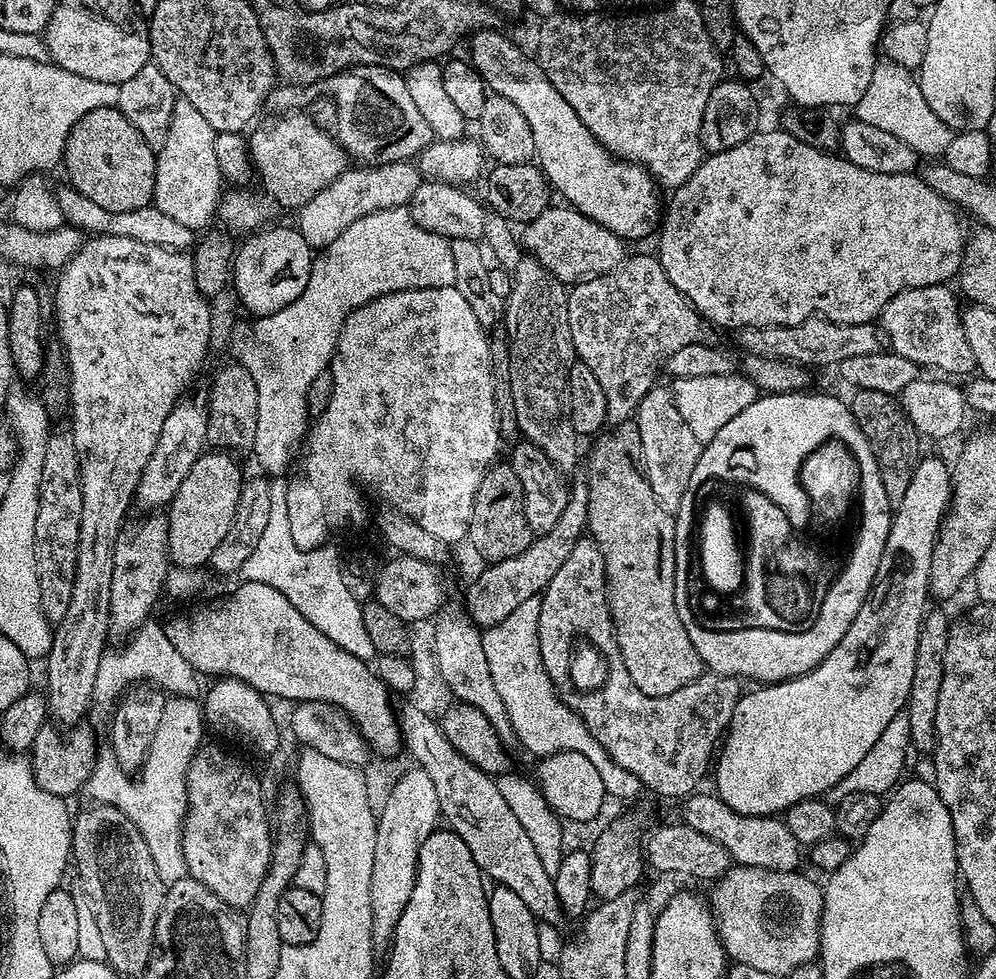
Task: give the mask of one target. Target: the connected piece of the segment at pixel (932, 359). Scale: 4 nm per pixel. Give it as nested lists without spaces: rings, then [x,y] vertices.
[[[935,284],[934,286],[922,286],[921,288],[902,290],[902,294],[890,298],[890,302],[886,302],[886,306],[880,311],[878,328],[882,333],[883,339],[886,341],[887,347],[891,351],[902,354],[902,358],[910,358],[910,362],[914,362],[921,369],[941,368],[944,371],[941,373],[956,378],[959,372],[967,370],[968,364],[970,368],[972,351],[964,333],[962,304],[956,301],[957,293],[955,291],[952,293],[950,289],[951,287]]]

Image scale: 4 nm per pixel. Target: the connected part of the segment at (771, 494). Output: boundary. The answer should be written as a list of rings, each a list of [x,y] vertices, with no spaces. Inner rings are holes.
[[[801,390],[799,392],[760,394],[757,395],[754,402],[750,402],[750,406],[746,406],[746,410],[742,410],[742,414],[730,418],[730,422],[726,422],[726,426],[722,426],[722,430],[718,430],[718,434],[714,434],[714,438],[701,447],[700,461],[698,466],[694,466],[694,475],[690,477],[690,486],[686,486],[686,494],[682,494],[682,506],[674,514],[676,521],[676,589],[674,590],[674,602],[678,610],[678,618],[682,618],[682,626],[686,626],[686,634],[690,634],[690,642],[694,642],[694,650],[698,650],[700,660],[704,663],[708,672],[735,676],[743,678],[745,681],[747,681],[746,679],[756,680],[752,682],[759,682],[761,685],[777,684],[780,680],[792,680],[795,676],[804,676],[811,668],[818,666],[826,658],[826,654],[830,654],[830,650],[834,650],[834,646],[838,646],[838,642],[842,642],[842,634],[846,634],[846,630],[850,630],[850,622],[854,622],[854,614],[858,614],[858,610],[874,582],[874,574],[878,574],[878,562],[882,558],[882,550],[886,546],[886,538],[890,534],[894,505],[886,498],[886,489],[882,487],[882,478],[878,474],[878,462],[874,462],[874,454],[870,450],[870,446],[866,442],[858,422],[854,422],[851,407],[845,401],[843,404],[836,396],[823,396],[820,392],[812,391]],[[832,432],[836,432],[838,436],[842,436],[845,440],[848,440],[848,443],[852,444],[852,448],[855,448],[857,455],[860,456],[860,463],[864,469],[864,528],[860,534],[860,542],[856,545],[856,552],[853,552],[851,564],[848,565],[844,576],[840,578],[839,584],[836,584],[835,588],[832,589],[832,595],[828,596],[828,601],[824,604],[823,611],[820,613],[820,620],[817,620],[816,627],[812,628],[812,632],[808,632],[808,635],[786,636],[781,635],[780,632],[768,632],[768,628],[748,628],[748,624],[744,624],[744,612],[748,612],[748,608],[756,608],[756,596],[760,596],[760,600],[768,600],[768,592],[756,592],[756,588],[768,588],[768,580],[756,580],[756,576],[768,576],[768,572],[764,572],[764,564],[768,564],[768,560],[764,560],[764,556],[768,556],[768,544],[764,544],[764,540],[760,540],[760,528],[764,528],[764,524],[768,524],[768,532],[772,532],[772,528],[776,528],[776,524],[772,524],[772,512],[779,512],[780,514],[785,512],[786,515],[792,516],[792,520],[797,523],[804,520],[804,515],[810,512],[808,496],[800,484],[800,467],[804,459],[819,446],[820,440],[824,440],[824,437]],[[764,500],[785,501],[786,507],[772,508],[772,504],[764,504]]]

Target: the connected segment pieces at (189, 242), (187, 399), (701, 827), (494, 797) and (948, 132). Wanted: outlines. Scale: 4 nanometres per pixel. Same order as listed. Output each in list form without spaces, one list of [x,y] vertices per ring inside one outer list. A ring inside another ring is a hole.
[[[71,186],[57,187],[55,189],[56,201],[64,215],[64,224],[80,229],[81,233],[89,237],[113,236],[114,238],[134,238],[134,242],[150,242],[154,246],[163,248],[174,248],[177,250],[188,250],[197,243],[198,236],[193,229],[182,226],[174,218],[162,214],[155,203],[142,206],[142,210],[106,210],[90,202],[83,194]]]
[[[185,394],[170,410],[169,417],[162,425],[162,434],[158,434],[158,446],[154,446],[154,454],[150,454],[150,462],[142,470],[142,478],[136,487],[134,497],[137,505],[148,510],[160,510],[172,503],[178,494],[178,486],[182,486],[182,478],[190,474],[190,466],[198,462],[208,444],[208,398],[207,395],[192,396]]]
[[[704,790],[697,791],[695,794],[687,797],[683,804],[683,823],[689,824],[694,830],[698,830],[702,834],[706,834],[706,838],[714,838],[714,842],[722,842],[722,846],[726,846],[726,850],[732,855],[733,861],[737,865],[746,868],[778,870],[779,872],[795,872],[801,867],[800,851],[802,851],[802,845],[798,838],[790,832],[783,819],[776,816],[747,816],[746,814],[738,814],[734,810],[730,810],[730,806],[726,806],[726,802],[722,802],[719,796],[715,794],[707,796]]]
[[[409,702],[403,706],[398,712],[403,747],[416,759],[413,761],[430,774],[430,782],[434,782],[434,790],[438,793],[441,817],[446,824],[448,820],[447,827],[466,842],[481,873],[489,881],[496,880],[492,882],[499,887],[514,890],[514,894],[530,906],[537,921],[561,919],[553,873],[542,866],[542,858],[538,858],[530,834],[522,830],[522,822],[518,822],[514,810],[510,810],[506,798],[502,798],[499,783],[460,754],[431,715],[422,713]]]
[[[884,58],[874,66],[874,74],[870,74],[870,86],[866,86],[866,94],[854,106],[855,119],[868,123],[878,130],[886,130],[894,134],[894,138],[902,138],[906,146],[910,146],[922,158],[943,157],[946,146],[950,146],[954,132],[930,110],[926,98],[922,98],[919,79],[911,68],[900,68],[891,60]]]

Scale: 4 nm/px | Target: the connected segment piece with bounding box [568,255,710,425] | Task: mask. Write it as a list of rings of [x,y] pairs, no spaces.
[[[629,255],[612,271],[571,285],[568,317],[577,361],[590,366],[598,378],[613,425],[629,419],[653,388],[652,368],[661,367],[674,350],[709,339],[708,320],[666,278],[666,270],[655,255]]]

